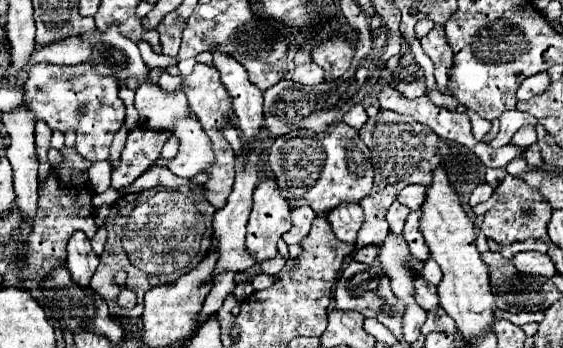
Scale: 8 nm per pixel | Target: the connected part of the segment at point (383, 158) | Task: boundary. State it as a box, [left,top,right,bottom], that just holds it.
[356,110,444,248]

